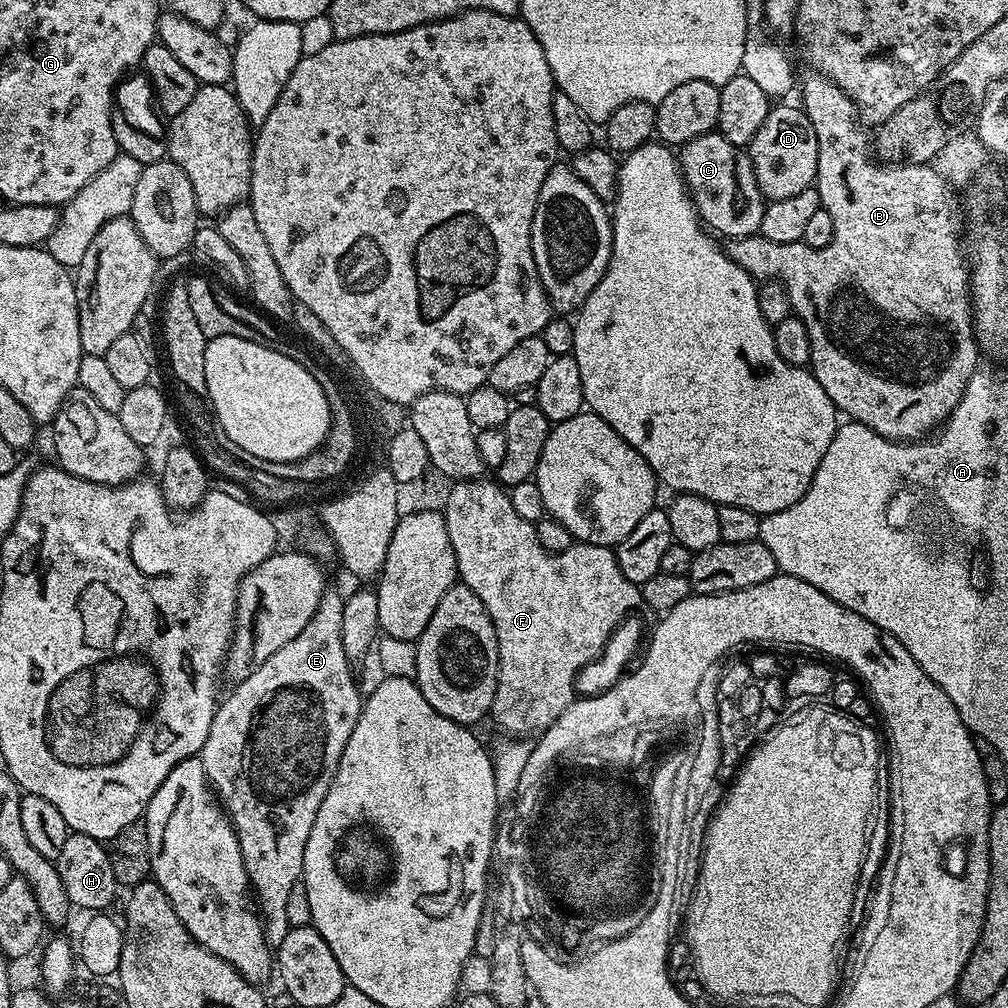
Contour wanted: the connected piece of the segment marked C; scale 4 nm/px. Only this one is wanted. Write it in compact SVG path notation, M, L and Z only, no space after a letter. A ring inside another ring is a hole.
M713 130L683 145L679 149L678 159L680 170L684 174L684 184L688 188L689 196L692 197L692 203L696 211L700 213L701 221L713 233L719 234L721 237L724 235L724 238L733 240L755 236L759 233L766 197L761 194L756 181L752 157L741 145L731 144L720 131Z

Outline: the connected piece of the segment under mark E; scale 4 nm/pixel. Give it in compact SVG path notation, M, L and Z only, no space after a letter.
M332 590L325 591L322 602L318 604L318 610L314 610L314 618L310 618L310 622L306 622L306 630L302 630L302 634L298 634L298 638L294 638L294 642L286 642L286 646L282 646L282 650L270 654L270 658L266 658L266 662L262 662L262 666L258 666L258 670L254 670L254 674L239 681L233 687L236 689L228 697L225 695L219 701L214 714L214 722L210 724L210 734L206 738L203 750L198 754L208 775L208 783L212 785L224 811L227 812L228 818L232 822L232 829L236 832L238 846L242 850L242 862L246 866L248 883L254 889L254 896L258 901L258 911L264 922L264 937L268 947L273 950L277 950L281 946L289 930L286 922L286 901L290 890L294 890L294 886L301 883L304 875L306 838L310 838L310 830L314 826L314 818L322 806L322 798L326 798L326 790L330 790L330 782L338 770L342 750L346 750L346 742L350 742L350 734L354 734L354 726L360 717L362 692L360 696L360 688L356 685L355 678L352 677L353 661L346 658L346 649L342 646L343 605L343 595L335 596Z

